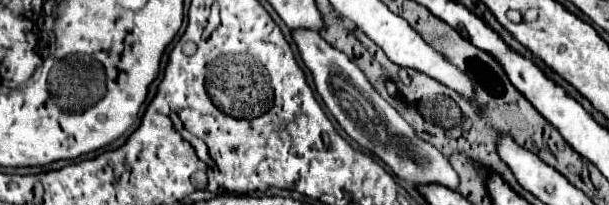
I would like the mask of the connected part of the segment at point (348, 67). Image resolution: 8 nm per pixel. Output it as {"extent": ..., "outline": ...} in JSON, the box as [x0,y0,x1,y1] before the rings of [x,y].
{"extent":[292,29,458,189],"outline":[[[292,29],[292,39],[298,45],[304,65],[310,69],[314,77],[316,91],[320,93],[336,121],[342,125],[342,129],[358,145],[378,155],[400,179],[404,179],[410,185],[440,183],[448,189],[458,187],[458,175],[450,167],[448,159],[414,133],[414,129],[400,117],[400,113],[374,91],[364,73],[342,51],[328,45],[312,29]]]}

